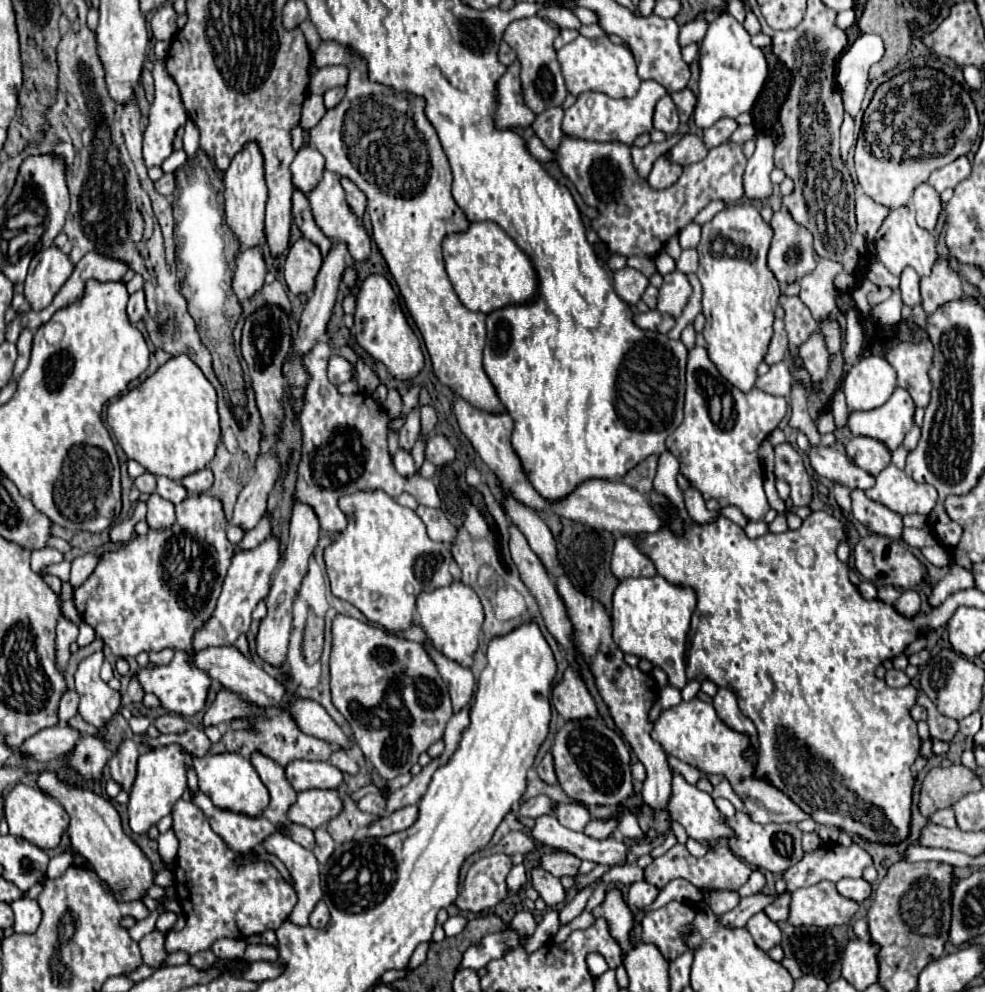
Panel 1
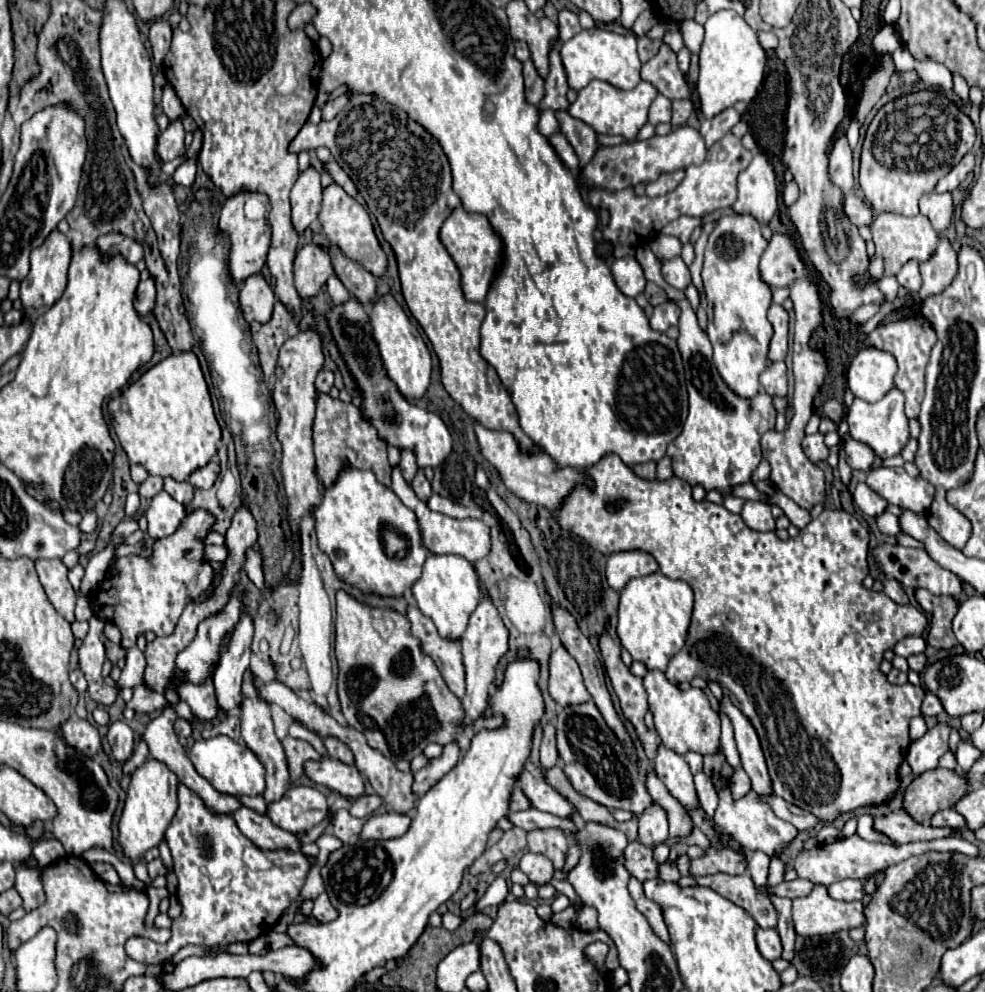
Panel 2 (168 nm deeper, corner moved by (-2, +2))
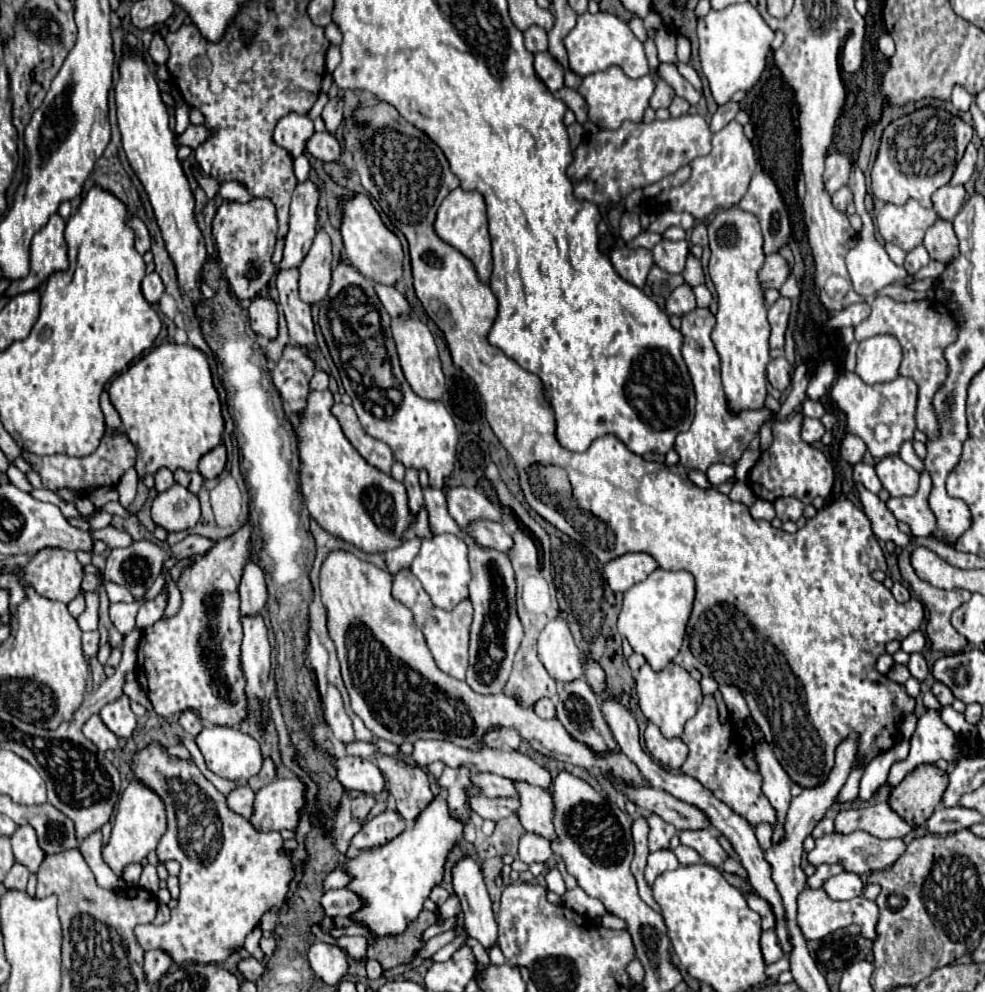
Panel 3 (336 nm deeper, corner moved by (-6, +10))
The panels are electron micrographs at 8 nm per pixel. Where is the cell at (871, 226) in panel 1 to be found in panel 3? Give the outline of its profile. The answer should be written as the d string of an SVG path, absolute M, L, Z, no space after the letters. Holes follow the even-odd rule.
M842 187L840 191L836 191L836 193L832 195L834 207L836 207L838 211L842 211L842 213L846 213L848 203L852 203L852 201L854 201L854 195L852 195L852 191L850 191L848 187Z

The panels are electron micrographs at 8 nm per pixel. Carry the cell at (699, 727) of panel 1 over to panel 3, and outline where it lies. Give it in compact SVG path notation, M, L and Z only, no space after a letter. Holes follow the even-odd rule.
M648 663L642 665L642 669L636 673L636 693L638 693L640 709L646 715L646 719L658 725L662 735L668 739L682 735L686 721L696 715L702 703L700 683L694 681L690 673L678 667L676 663L670 663L664 671L658 671L658 673Z

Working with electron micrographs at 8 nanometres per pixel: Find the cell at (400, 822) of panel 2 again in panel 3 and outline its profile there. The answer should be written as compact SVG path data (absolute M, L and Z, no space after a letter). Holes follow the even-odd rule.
M384 811L362 825L360 833L356 833L352 839L352 845L356 849L378 847L380 843L388 843L390 839L400 835L404 827L404 817L398 811Z

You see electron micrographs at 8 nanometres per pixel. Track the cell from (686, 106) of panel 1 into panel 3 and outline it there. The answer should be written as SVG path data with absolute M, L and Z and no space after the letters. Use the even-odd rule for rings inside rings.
M674 97L672 105L670 105L670 115L672 115L672 117L680 117L680 115L688 113L688 109L690 109L690 103L688 103L686 99L682 99L682 97Z

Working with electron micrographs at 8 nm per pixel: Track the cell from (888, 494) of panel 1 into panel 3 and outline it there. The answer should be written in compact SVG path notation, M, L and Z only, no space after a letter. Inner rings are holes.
M898 455L884 457L876 463L876 475L882 481L882 487L892 497L916 495L918 491L918 471L906 465Z

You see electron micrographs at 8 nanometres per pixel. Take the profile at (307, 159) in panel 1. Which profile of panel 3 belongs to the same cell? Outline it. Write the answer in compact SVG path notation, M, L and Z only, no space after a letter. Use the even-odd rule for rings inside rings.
M308 179L300 183L292 193L290 205L290 231L286 235L284 259L280 269L298 267L312 245L316 235L316 209L318 209L318 187Z

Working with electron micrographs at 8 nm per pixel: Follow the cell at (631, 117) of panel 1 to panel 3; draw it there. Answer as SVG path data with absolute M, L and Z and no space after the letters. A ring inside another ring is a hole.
M608 67L604 71L586 75L582 79L582 85L578 87L578 93L586 99L588 117L592 123L596 123L600 129L618 129L624 121L632 123L642 121L642 115L654 93L654 79L650 75L640 79L628 79L620 71L620 67Z

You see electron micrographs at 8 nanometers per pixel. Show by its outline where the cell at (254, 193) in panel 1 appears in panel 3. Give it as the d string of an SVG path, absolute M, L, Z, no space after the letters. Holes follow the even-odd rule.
M254 197L248 203L230 202L224 203L214 217L212 233L216 239L218 257L222 261L226 279L236 293L238 299L252 299L258 293L264 293L268 289L270 279L274 277L274 265L272 265L272 253L276 245L276 209L270 199L266 197Z

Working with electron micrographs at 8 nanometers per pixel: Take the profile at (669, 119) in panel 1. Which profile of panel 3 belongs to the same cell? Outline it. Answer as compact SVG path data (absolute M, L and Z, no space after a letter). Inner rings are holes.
M662 79L656 81L656 89L654 89L654 95L650 97L650 107L652 109L660 109L660 107L670 107L674 99L674 91L668 83L664 83Z

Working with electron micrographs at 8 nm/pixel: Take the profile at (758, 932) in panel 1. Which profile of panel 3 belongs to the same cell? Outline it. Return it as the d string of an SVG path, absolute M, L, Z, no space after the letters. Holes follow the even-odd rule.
M766 929L766 931L762 931L760 945L762 945L764 961L766 961L768 965L774 963L774 961L778 961L778 959L784 955L784 949L780 947L780 939L778 939L778 935L776 935L774 929Z

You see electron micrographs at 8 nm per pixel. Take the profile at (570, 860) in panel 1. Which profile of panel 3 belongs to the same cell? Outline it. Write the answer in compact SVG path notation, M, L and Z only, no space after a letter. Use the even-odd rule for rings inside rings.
M516 783L520 799L520 823L528 833L536 833L548 841L558 841L554 831L554 799L550 791L540 791L528 783Z

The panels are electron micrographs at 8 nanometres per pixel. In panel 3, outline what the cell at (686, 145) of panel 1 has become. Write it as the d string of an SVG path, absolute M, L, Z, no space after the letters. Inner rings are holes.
M682 115L678 119L666 119L666 121L652 121L652 123L622 123L616 131L598 131L596 135L588 135L582 145L574 151L574 163L568 167L568 179L574 185L574 195L584 201L592 201L596 205L610 205L626 197L632 189L646 187L650 183L660 181L664 175L674 173L676 169L690 165L696 157L710 153L710 141L712 133L708 129L708 123L700 115Z

